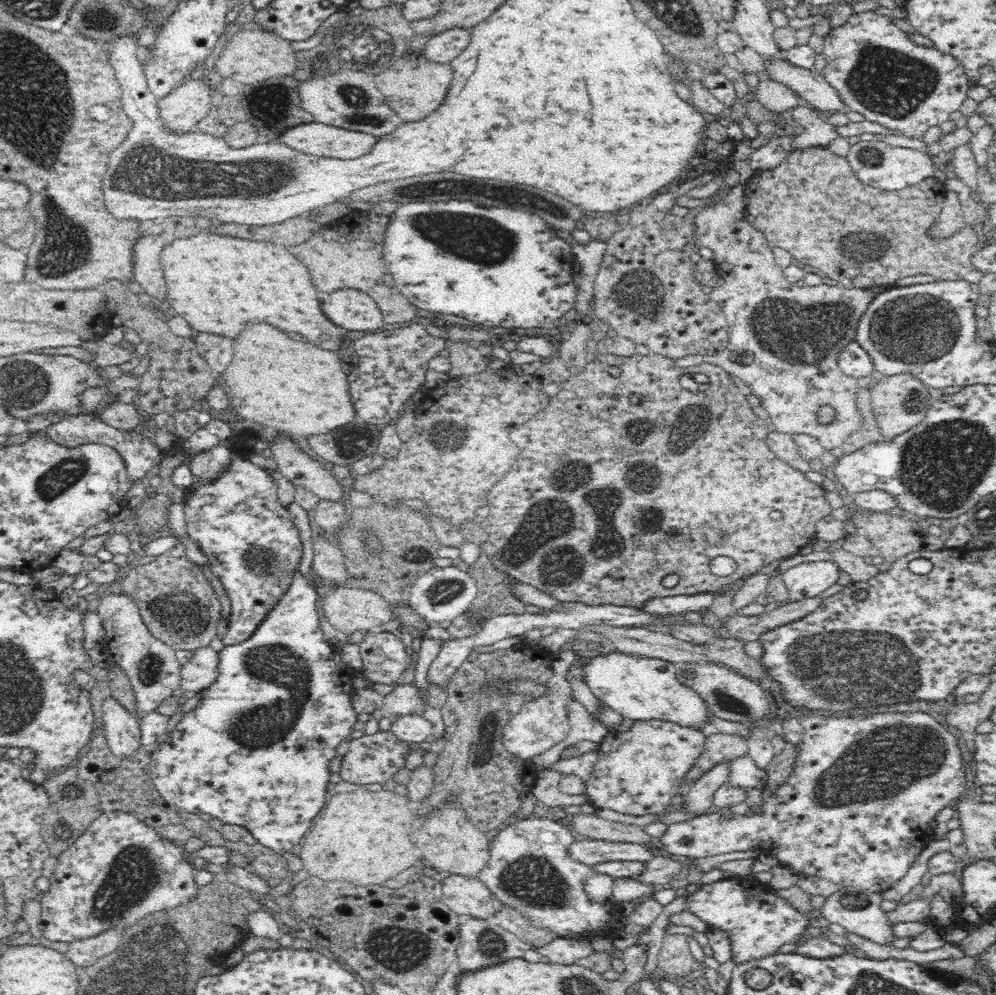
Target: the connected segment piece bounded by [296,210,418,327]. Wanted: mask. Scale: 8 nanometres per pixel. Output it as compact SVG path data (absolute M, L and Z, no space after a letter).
M347 210L340 219L344 222L334 224L332 230L326 228L314 234L310 240L306 240L306 244L296 248L296 256L308 266L312 274L312 282L318 292L334 292L338 288L364 290L364 293L377 303L384 323L395 327L414 320L418 313L417 308L393 286L392 280L384 278L390 276L388 267L384 266L382 260L382 244L384 244L382 240L389 223L389 216L378 215L372 210L366 212Z

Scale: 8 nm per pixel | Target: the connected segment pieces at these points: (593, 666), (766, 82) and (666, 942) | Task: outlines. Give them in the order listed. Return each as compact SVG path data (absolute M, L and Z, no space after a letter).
M612 652L582 660L583 681L606 707L634 721L658 719L702 730L712 715L707 704L692 688L677 678L678 665L644 654Z
M762 79L756 96L760 105L766 106L772 112L787 113L789 109L797 106L799 100L792 89L772 79Z
M665 933L657 955L657 968L667 975L686 976L696 968L696 959L690 953L688 937L682 934Z

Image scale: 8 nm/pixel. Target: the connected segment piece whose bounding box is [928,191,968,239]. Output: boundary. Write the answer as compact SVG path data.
M946 191L941 213L928 230L928 235L937 239L945 239L954 235L959 228L964 226L968 225L963 216L963 209L959 202L958 193Z

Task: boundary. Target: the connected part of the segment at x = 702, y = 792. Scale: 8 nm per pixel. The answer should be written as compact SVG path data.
M720 762L712 770L702 774L690 791L684 796L682 811L688 811L697 817L705 815L712 808L714 792L727 784L730 775L731 762Z

